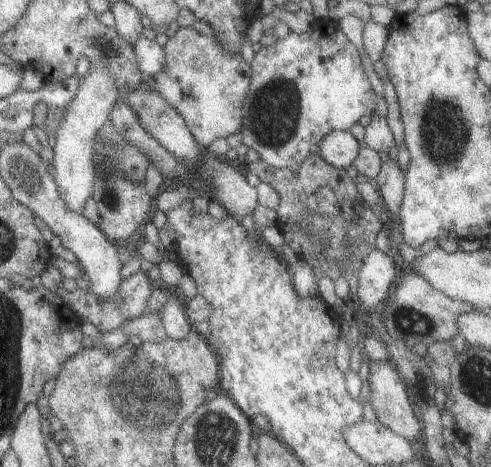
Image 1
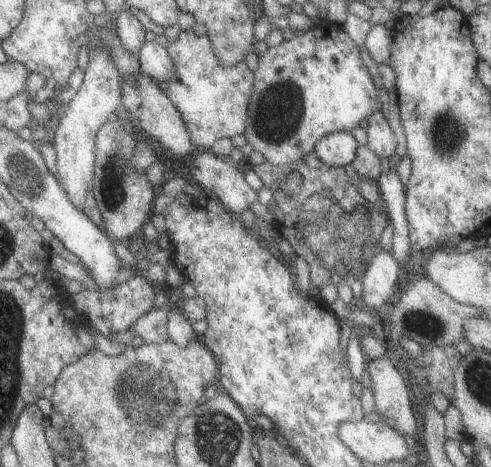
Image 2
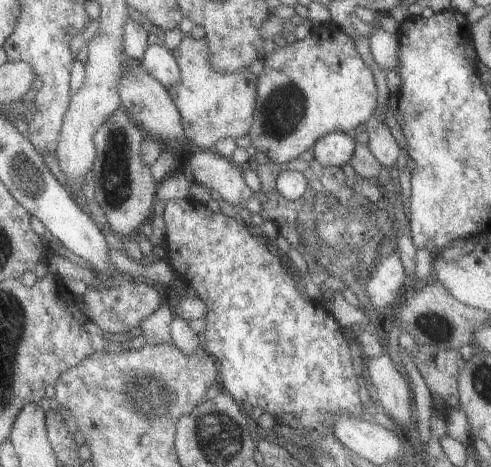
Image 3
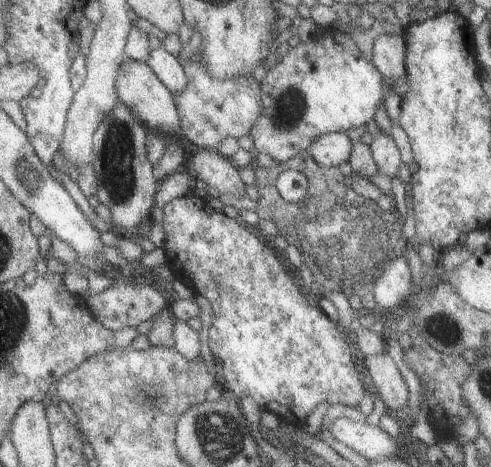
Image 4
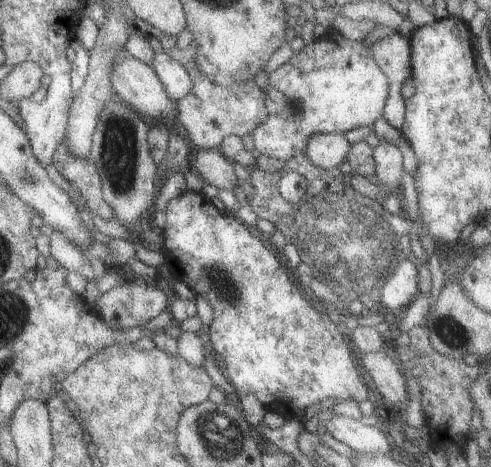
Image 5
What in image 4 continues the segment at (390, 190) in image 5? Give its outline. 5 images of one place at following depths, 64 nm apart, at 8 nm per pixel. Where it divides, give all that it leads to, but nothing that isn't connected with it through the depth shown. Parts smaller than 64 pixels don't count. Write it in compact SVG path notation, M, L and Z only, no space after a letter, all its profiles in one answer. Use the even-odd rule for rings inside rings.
M373 120L365 124L365 132L373 138L369 144L369 152L377 164L377 174L385 174L393 178L399 170L401 160L399 160L399 150L391 140L391 134L381 132Z

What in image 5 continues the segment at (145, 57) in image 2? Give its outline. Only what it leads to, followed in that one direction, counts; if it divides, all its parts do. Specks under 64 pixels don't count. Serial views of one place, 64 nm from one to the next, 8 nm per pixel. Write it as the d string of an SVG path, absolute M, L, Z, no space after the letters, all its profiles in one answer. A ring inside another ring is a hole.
M167 50L155 52L149 66L159 76L159 82L163 84L163 90L167 92L167 96L173 102L177 102L179 98L183 98L185 94L189 94L189 90L191 90L191 78L189 78L185 66L181 66L173 58L169 58Z

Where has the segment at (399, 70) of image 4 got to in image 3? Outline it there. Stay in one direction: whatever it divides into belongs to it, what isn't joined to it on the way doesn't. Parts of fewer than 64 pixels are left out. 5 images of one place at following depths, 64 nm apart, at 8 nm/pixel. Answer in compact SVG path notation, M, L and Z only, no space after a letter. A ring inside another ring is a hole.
M375 26L375 30L367 36L367 44L369 44L369 52L371 52L375 64L383 72L385 70L395 70L397 50L399 50L397 34L389 34L381 26Z

